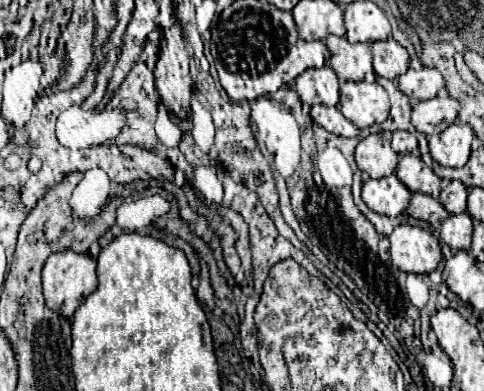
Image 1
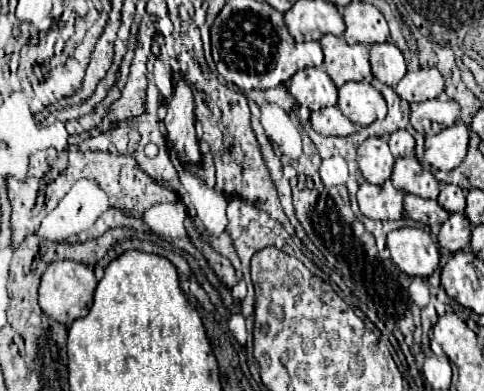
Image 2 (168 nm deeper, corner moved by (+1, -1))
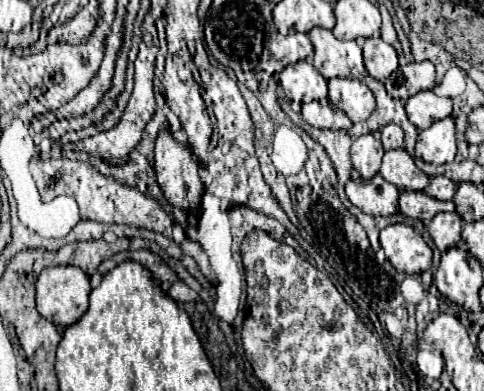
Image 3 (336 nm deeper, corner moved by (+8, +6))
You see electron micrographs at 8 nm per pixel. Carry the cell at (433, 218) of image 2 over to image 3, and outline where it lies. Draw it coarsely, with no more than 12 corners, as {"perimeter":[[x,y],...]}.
{"perimeter":[[400,192],[400,212],[428,224],[438,212],[452,212],[454,202],[424,192]]}

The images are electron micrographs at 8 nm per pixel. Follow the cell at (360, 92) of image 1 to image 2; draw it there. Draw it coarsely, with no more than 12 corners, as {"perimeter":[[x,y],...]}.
{"perimeter":[[345,83],[339,109],[367,127],[387,115],[383,95],[369,83]]}

